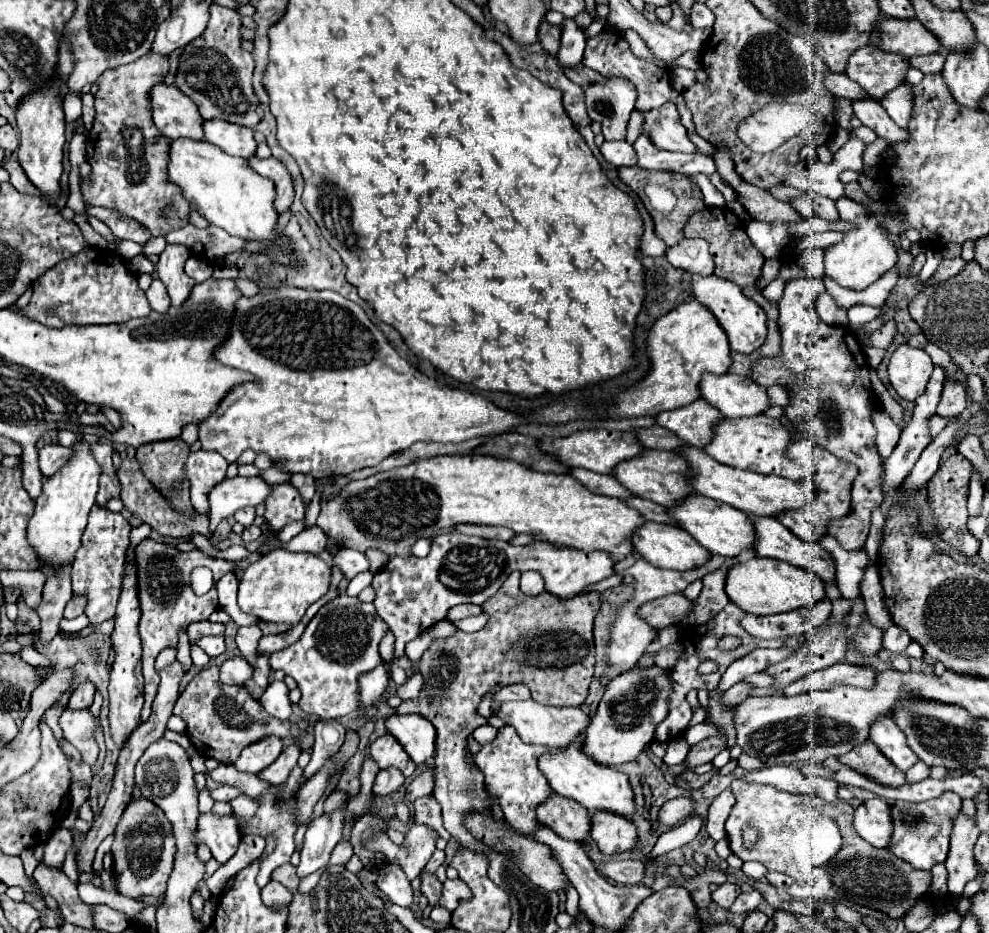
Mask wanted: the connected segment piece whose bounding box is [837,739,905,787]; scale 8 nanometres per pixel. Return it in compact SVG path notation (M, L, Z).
M869 739L855 745L849 753L839 755L837 759L841 763L845 763L847 767L851 767L863 775L869 775L883 785L897 787L897 785L905 783L905 773L901 769L897 769L897 765L893 765L889 759L885 759L885 755Z

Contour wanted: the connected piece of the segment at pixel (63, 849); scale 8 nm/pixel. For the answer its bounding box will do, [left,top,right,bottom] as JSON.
[43,831,73,867]

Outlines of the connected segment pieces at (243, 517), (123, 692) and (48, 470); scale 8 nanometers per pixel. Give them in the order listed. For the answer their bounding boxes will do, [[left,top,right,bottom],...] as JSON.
[[233,507,255,527],[109,561,143,749],[39,443,73,477]]

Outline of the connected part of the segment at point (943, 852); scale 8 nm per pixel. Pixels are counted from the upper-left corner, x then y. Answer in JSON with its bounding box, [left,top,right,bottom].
[889,791,961,871]

